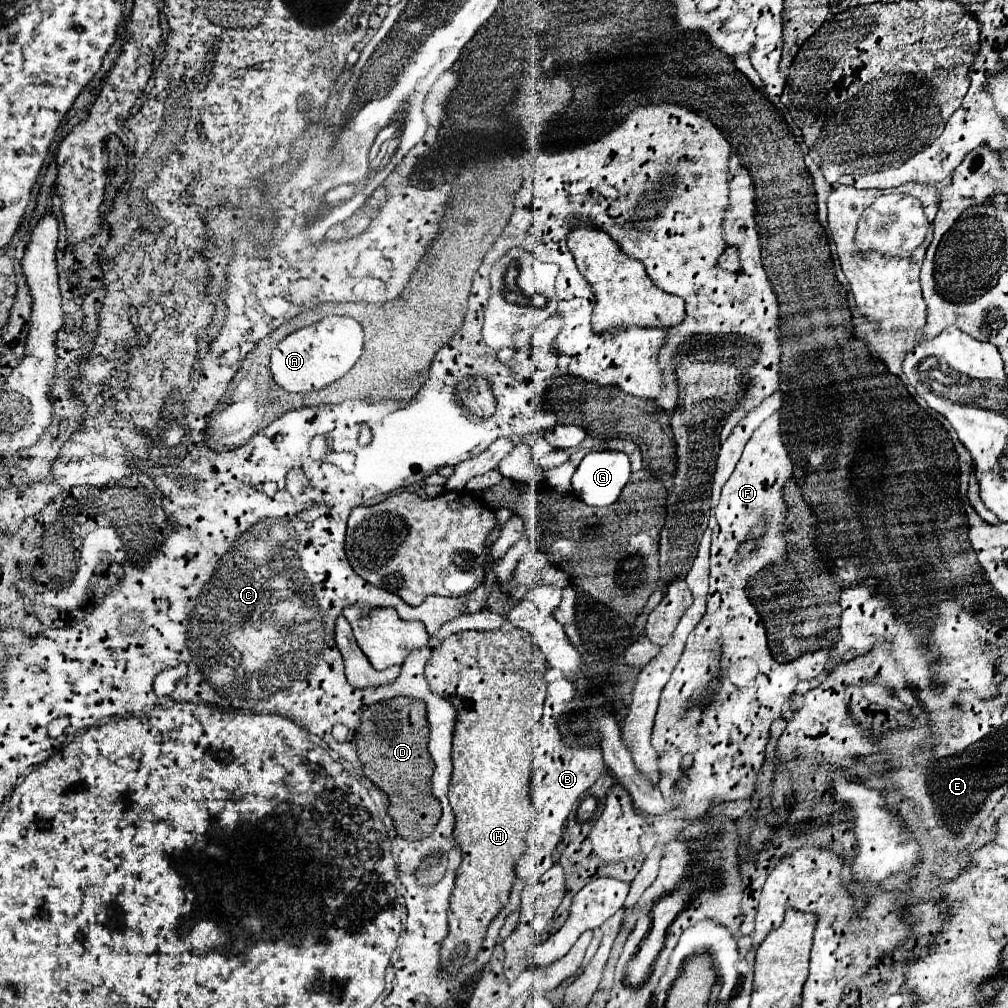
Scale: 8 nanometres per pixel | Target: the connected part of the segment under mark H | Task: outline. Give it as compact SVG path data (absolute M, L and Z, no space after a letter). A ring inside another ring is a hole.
M521 630L453 634L443 640L425 666L431 692L445 696L457 710L449 802L455 814L453 842L463 860L455 872L449 932L439 952L439 972L449 978L477 958L487 926L509 902L511 886L517 880L515 864L525 854L527 828L535 816L529 782L533 740L541 736L545 668L541 650Z

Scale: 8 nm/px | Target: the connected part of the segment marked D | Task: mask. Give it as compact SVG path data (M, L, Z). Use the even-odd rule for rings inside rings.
M395 698L371 706L361 716L361 728L357 732L357 752L365 776L389 796L389 816L395 822L397 834L405 840L429 836L441 818L441 804L431 796L433 760L427 752L427 728L423 702Z

